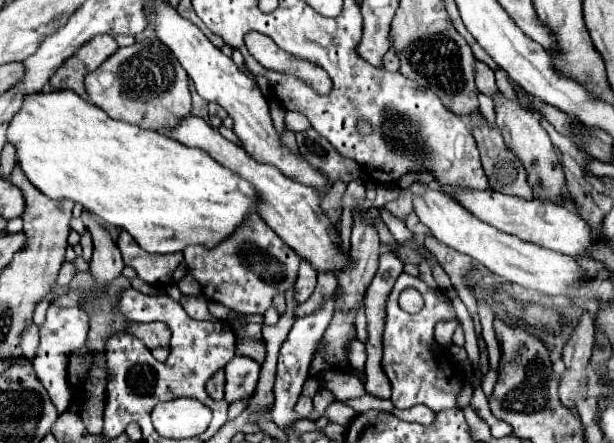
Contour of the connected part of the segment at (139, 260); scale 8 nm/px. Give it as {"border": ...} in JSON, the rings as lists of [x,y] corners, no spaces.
{"border":[[[121,231],[117,245],[121,249],[123,263],[133,267],[135,273],[151,285],[177,283],[187,273],[187,265],[181,253],[175,253],[175,255],[171,253],[171,257],[147,253],[139,249],[139,245],[135,245],[135,239],[127,231]]]}

